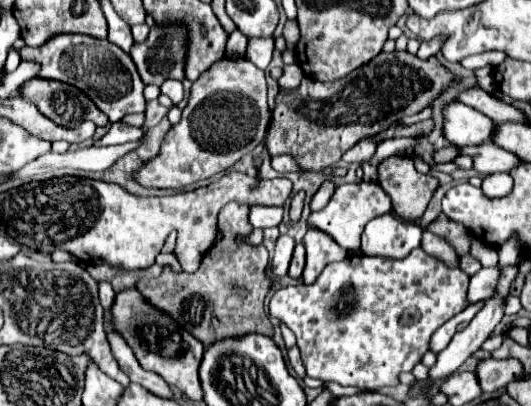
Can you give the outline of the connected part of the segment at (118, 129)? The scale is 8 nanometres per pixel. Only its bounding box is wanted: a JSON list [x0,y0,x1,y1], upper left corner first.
[97,122,145,146]

